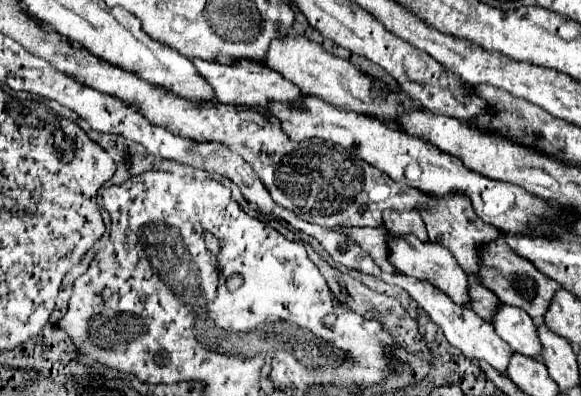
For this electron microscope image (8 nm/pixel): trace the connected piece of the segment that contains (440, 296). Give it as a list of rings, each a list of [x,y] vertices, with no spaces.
[[[376,265],[370,267],[368,273],[374,275],[374,277],[380,277],[380,279],[386,281],[386,283],[400,285],[402,289],[406,289],[406,291],[420,303],[420,307],[426,309],[426,313],[432,317],[432,321],[444,331],[444,335],[446,335],[446,339],[450,341],[450,345],[458,347],[470,361],[486,361],[486,363],[488,363],[490,367],[494,367],[500,375],[506,375],[506,371],[508,371],[508,359],[510,359],[516,351],[512,351],[512,347],[508,347],[508,343],[504,343],[504,341],[496,335],[492,323],[480,319],[472,309],[458,307],[456,303],[452,303],[452,299],[448,299],[448,295],[444,295],[444,291],[432,287],[430,283],[418,281],[418,279],[408,277],[408,275],[402,275],[402,273],[400,273],[400,275],[390,275],[390,273],[384,273],[384,271],[382,271],[380,267],[376,267]]]

